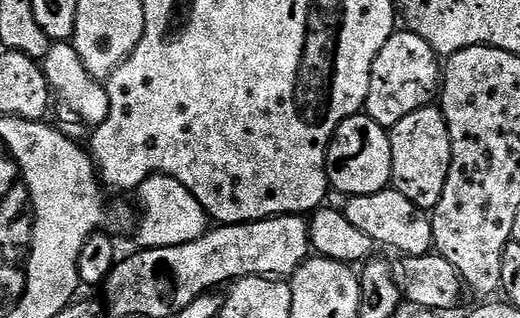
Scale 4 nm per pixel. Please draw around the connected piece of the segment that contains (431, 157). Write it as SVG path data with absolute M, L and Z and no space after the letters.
M435 104L406 115L388 134L392 152L392 184L410 203L419 209L431 211L438 207L442 191L446 187L446 175L450 171L450 131L446 127L444 113Z

